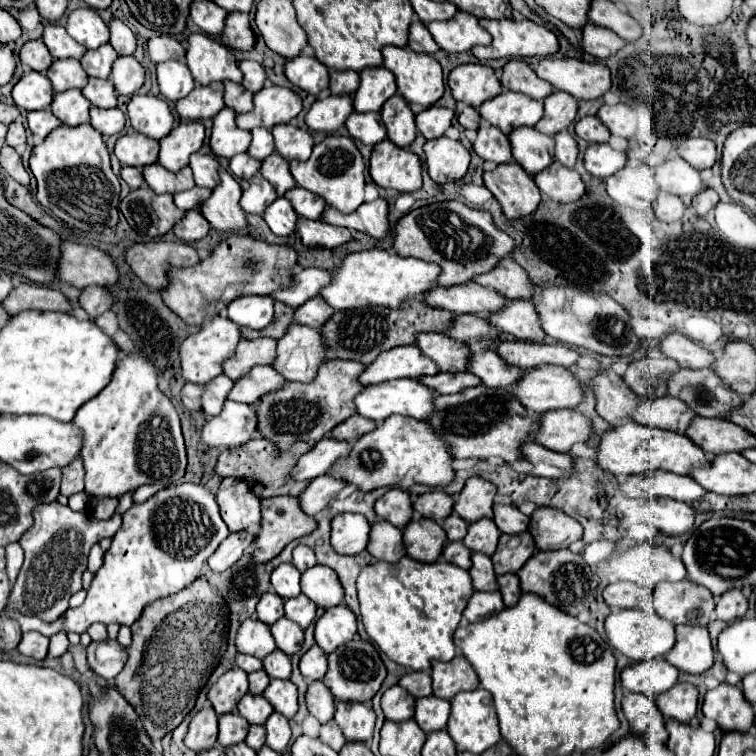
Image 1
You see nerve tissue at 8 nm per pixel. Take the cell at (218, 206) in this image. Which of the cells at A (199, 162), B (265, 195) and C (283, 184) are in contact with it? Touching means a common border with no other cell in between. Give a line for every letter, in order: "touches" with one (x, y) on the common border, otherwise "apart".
A: touches (218, 177)
B: touches (240, 204)
C: apart

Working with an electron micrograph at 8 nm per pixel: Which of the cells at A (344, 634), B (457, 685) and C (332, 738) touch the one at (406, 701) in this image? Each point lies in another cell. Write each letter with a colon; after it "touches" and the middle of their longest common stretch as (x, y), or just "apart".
A: apart
B: apart
C: apart

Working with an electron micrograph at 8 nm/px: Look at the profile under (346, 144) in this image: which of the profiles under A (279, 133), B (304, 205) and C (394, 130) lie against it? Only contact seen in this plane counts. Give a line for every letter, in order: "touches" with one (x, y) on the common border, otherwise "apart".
A: touches (305, 159)
B: touches (313, 193)
C: apart

